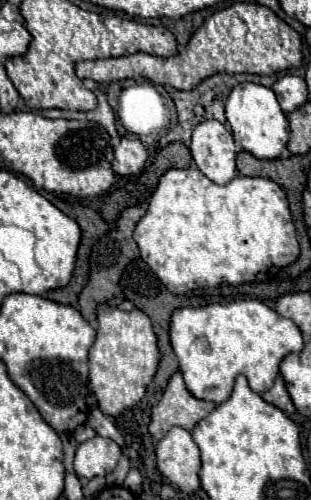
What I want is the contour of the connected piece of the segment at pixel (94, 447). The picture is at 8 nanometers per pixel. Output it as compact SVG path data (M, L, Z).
M94 437L76 449L74 457L74 471L80 477L104 477L106 473L114 471L120 459L120 447L106 437Z

